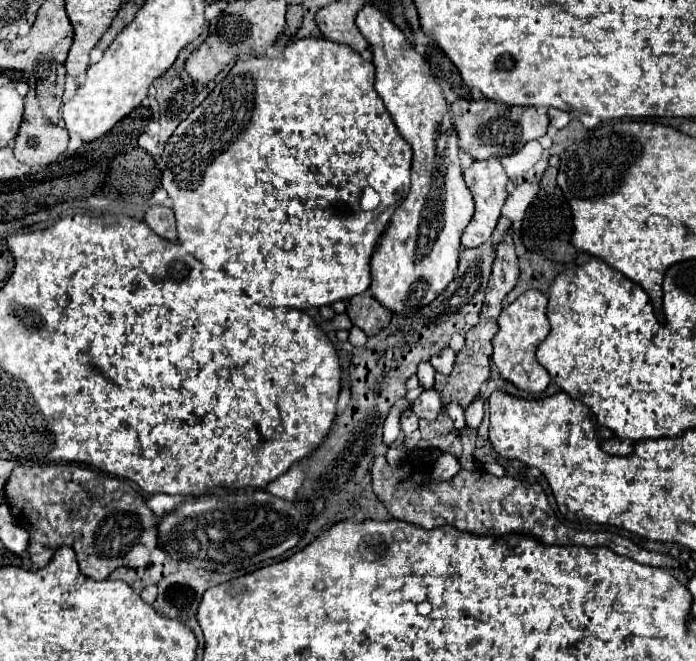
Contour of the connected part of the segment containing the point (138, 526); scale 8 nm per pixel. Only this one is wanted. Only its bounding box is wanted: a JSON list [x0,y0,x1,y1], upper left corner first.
[4,463,157,579]

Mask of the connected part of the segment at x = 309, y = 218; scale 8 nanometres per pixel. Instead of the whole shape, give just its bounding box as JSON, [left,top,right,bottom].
[103,39,411,309]

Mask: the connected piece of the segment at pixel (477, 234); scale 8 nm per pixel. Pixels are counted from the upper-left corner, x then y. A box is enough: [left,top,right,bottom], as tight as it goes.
[461,157,507,247]

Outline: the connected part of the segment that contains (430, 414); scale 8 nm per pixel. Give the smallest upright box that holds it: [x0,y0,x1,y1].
[409,389,441,419]

